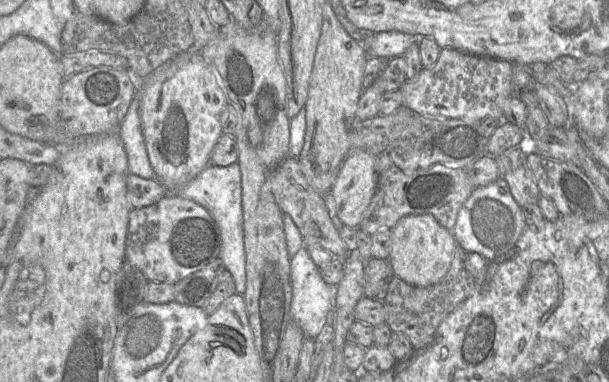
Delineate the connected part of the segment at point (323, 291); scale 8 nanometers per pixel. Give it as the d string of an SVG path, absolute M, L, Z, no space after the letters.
M283 214L283 227L284 227L285 241L287 245L288 254L291 258L290 274L292 284L292 301L290 305L290 315L292 321L294 321L303 331L305 338L311 338L315 340L315 338L320 333L321 329L326 324L326 322L333 321L333 328L334 328L335 287L327 285L321 278L319 268L315 265L309 253L307 252L306 248L304 247L305 242L301 233L299 232L292 218L287 214Z

